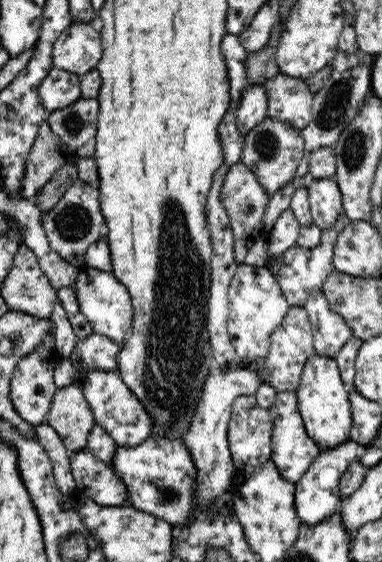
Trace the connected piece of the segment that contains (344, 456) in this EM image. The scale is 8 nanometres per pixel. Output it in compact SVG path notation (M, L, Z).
M347 441L341 447L333 449L333 451L325 451L320 453L319 458L310 463L309 469L299 479L295 485L295 494L293 495L293 506L299 518L299 527L316 526L318 523L329 519L329 516L337 514L342 499L339 483L340 478L349 461L359 459L362 449L359 448L357 441Z

